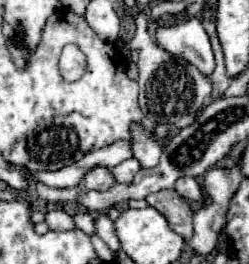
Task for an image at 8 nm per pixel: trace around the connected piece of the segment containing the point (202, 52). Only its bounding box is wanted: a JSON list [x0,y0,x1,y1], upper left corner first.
[154,17,214,75]

